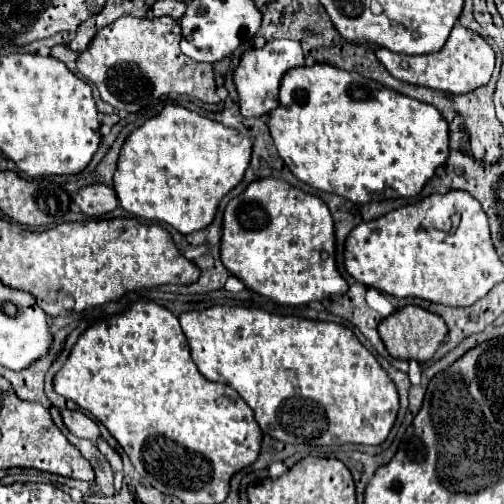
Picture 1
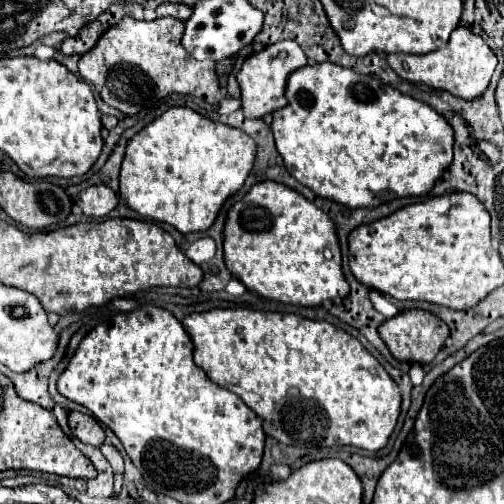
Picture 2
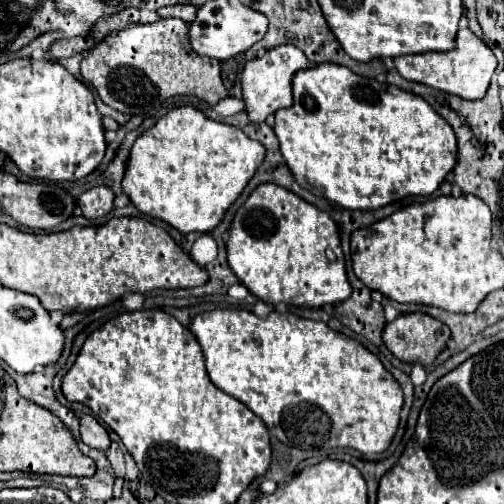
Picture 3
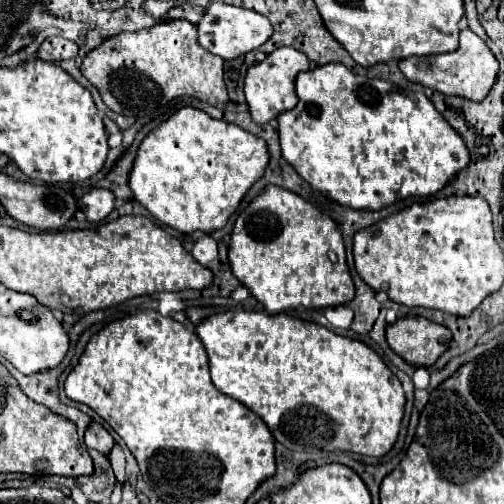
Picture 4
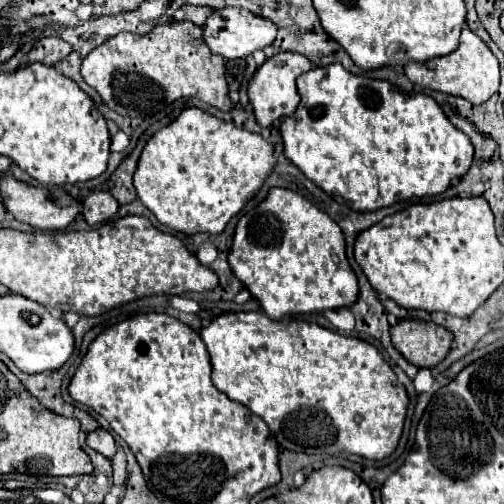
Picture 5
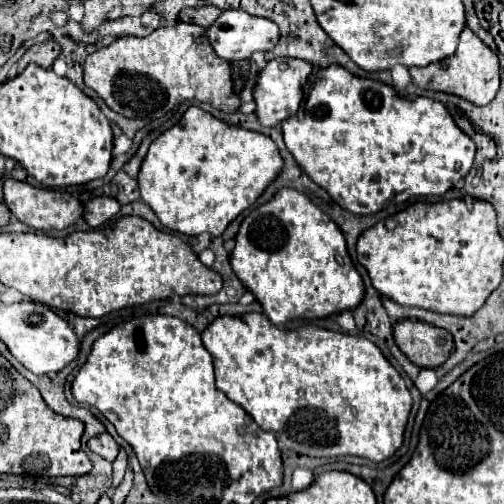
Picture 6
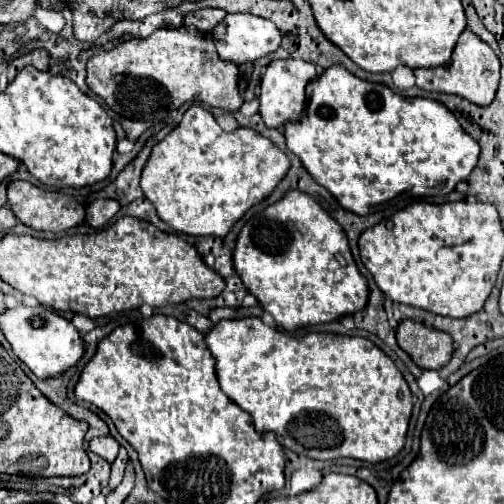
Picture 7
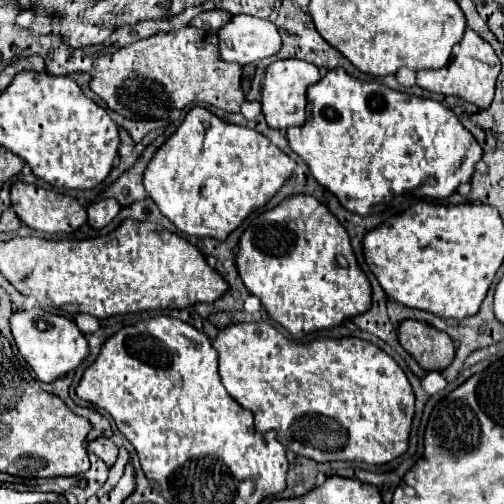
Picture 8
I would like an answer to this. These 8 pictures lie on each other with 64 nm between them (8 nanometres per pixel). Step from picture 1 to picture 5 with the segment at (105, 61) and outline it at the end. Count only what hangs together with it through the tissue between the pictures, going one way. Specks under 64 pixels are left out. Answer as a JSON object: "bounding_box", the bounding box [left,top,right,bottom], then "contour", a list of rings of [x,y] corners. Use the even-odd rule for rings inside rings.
{"bounding_box":[82,20,232,118],"contour":[[[184,20],[184,22],[168,22],[154,26],[150,34],[138,36],[130,32],[122,32],[102,46],[94,48],[82,62],[82,78],[88,86],[92,86],[104,100],[108,108],[114,112],[128,116],[128,118],[146,118],[170,106],[180,98],[200,98],[202,102],[228,112],[232,110],[232,100],[228,96],[228,82],[226,82],[226,62],[224,58],[210,52],[208,44],[202,38],[202,28]]]}

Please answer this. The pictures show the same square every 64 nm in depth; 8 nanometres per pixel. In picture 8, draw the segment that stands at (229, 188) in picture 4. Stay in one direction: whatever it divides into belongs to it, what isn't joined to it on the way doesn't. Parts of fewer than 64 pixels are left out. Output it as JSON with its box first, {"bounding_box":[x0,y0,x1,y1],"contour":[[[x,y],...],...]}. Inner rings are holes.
{"bounding_box":[144,106,296,240],"contour":[[[194,106],[148,164],[144,186],[178,230],[226,240],[252,210],[264,206],[282,188],[294,168],[296,162],[264,134],[228,124],[210,110]]]}

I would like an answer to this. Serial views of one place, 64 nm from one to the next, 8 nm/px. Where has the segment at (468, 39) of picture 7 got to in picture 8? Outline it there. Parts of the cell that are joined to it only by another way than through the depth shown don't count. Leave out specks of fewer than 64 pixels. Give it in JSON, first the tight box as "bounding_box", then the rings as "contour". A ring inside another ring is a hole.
{"bounding_box":[416,28,500,108],"contour":[[[468,28],[460,44],[452,50],[450,62],[440,70],[418,72],[416,84],[424,90],[446,94],[446,96],[456,96],[456,98],[476,104],[478,108],[488,108],[494,98],[494,86],[496,86],[498,74],[500,74],[500,58],[496,56],[494,48]]]}

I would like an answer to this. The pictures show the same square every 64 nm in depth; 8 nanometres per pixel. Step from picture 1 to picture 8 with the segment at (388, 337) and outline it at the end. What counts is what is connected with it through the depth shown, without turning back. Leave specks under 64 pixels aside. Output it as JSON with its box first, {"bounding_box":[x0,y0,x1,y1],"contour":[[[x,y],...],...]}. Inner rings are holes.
{"bounding_box":[398,320,454,372],"contour":[[[404,320],[398,328],[402,348],[428,372],[444,370],[454,360],[454,344],[446,332],[440,332],[424,322]]]}

